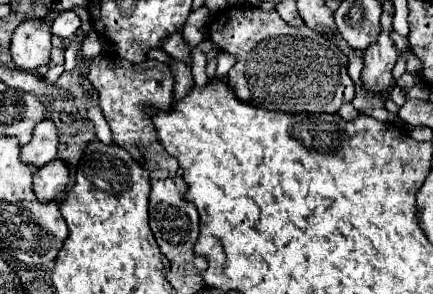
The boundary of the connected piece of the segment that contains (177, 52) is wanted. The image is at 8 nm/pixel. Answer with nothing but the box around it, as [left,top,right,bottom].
[161,32,192,67]

